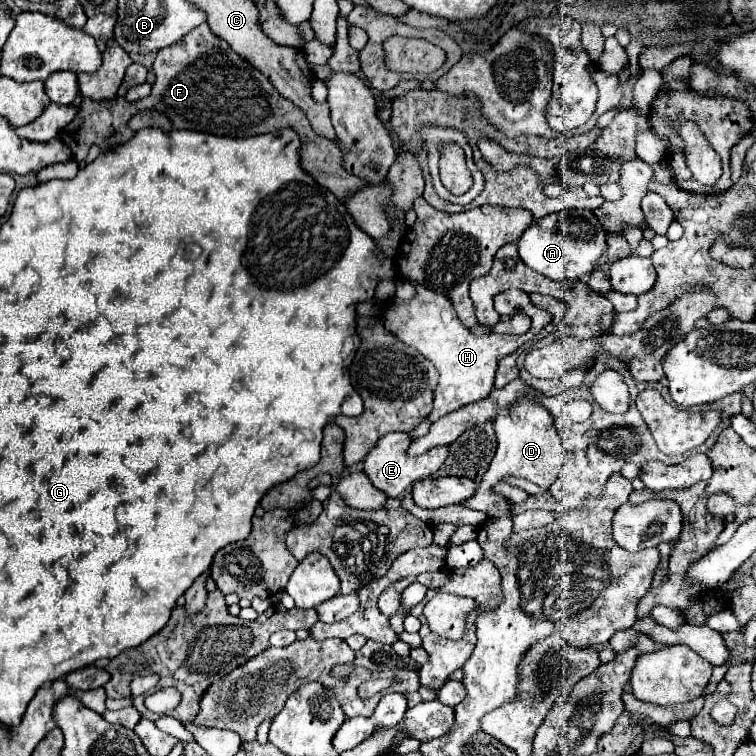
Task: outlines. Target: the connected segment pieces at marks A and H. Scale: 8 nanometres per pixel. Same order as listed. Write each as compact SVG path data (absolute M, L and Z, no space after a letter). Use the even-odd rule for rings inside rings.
M573 208L573 210L553 212L551 216L535 220L519 238L517 248L519 248L519 258L531 270L535 270L543 276L549 276L553 280L579 280L579 278L589 276L597 268L599 258L607 250L607 242L605 242L605 230L601 230L597 226L593 212ZM569 220L573 220L573 222L569 222ZM563 224L571 224L571 226L565 230ZM579 224L583 224L583 226L579 226Z
M419 284L419 292L411 302L403 302L399 298L391 298L389 302L381 302L381 320L387 332L391 332L395 338L403 340L403 344L419 350L431 364L435 364L439 372L439 382L433 392L433 410L427 414L425 420L439 420L447 412L453 412L465 404L483 400L493 390L495 370L497 362L515 352L519 346L523 346L527 340L539 334L539 330L551 320L549 312L537 308L531 304L527 292L523 290L507 290L495 298L495 310L499 314L517 314L525 312L531 318L531 328L523 336L507 336L507 334L487 334L487 336L473 336L455 316L455 310L447 296L433 292L429 288L423 288Z

